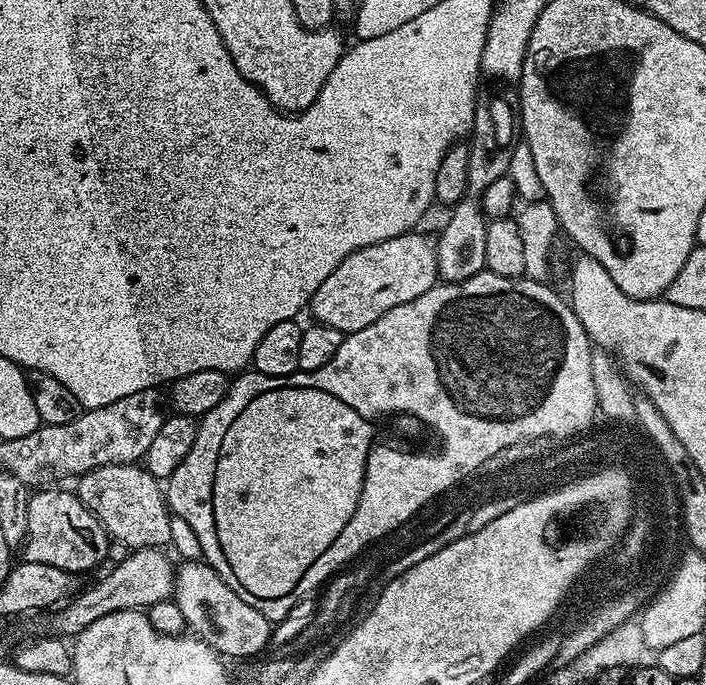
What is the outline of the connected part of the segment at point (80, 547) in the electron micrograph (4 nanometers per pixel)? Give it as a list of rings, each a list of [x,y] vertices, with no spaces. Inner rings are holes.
[[[56,486],[41,487],[29,495],[30,522],[26,522],[23,559],[46,562],[46,566],[58,566],[58,570],[85,574],[107,558],[108,544],[110,545],[108,531],[102,522],[98,522],[96,515],[76,497],[75,491],[63,492],[60,488],[52,487]]]

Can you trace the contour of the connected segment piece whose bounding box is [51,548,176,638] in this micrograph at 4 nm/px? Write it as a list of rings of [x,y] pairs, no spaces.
[[[137,548],[129,551],[127,555],[121,564],[114,565],[97,584],[77,591],[75,596],[61,603],[51,613],[53,633],[64,638],[75,638],[79,632],[86,630],[86,626],[90,626],[90,622],[96,622],[106,614],[147,610],[173,595],[176,587],[176,568],[174,563],[172,564],[173,557],[164,548]]]

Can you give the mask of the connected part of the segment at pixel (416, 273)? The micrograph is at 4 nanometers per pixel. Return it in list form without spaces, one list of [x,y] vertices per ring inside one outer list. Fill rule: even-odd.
[[[413,230],[354,250],[313,294],[311,319],[347,334],[370,326],[370,322],[378,322],[386,310],[394,310],[394,306],[402,306],[402,302],[414,302],[418,294],[426,294],[426,290],[438,282],[436,245],[433,237],[431,240],[420,230]]]

